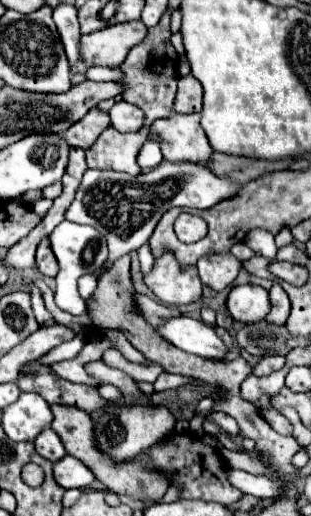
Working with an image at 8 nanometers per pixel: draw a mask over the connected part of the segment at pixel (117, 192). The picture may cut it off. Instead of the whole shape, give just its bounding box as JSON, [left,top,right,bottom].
[67,161,239,299]

